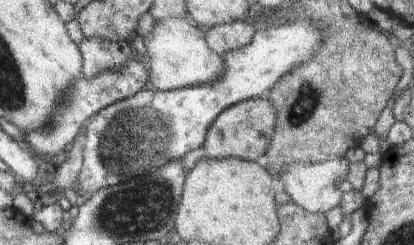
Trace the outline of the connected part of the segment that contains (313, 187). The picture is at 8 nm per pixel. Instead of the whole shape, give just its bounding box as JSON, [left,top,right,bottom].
[279,155,349,213]

